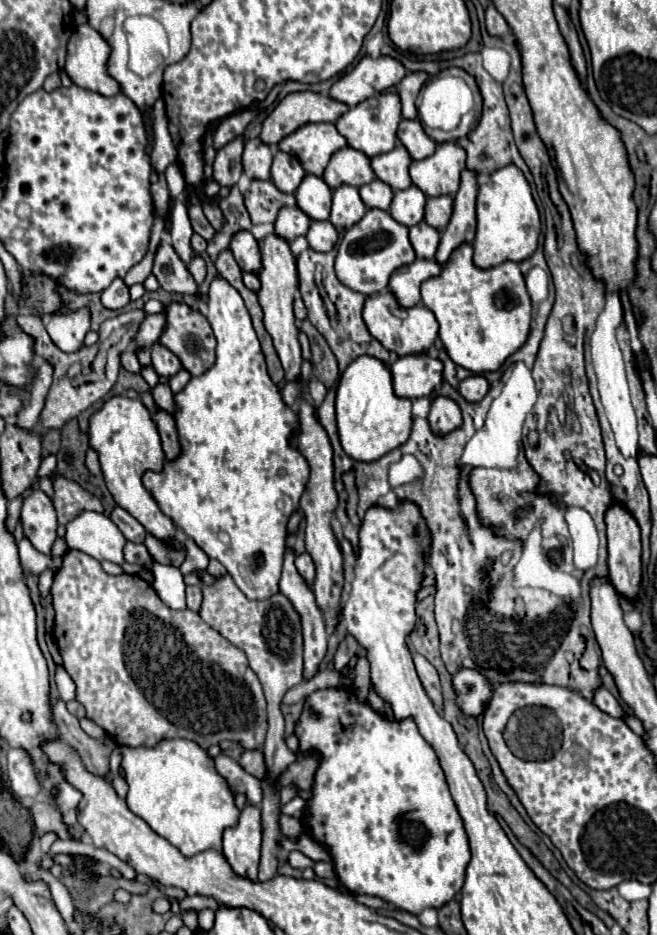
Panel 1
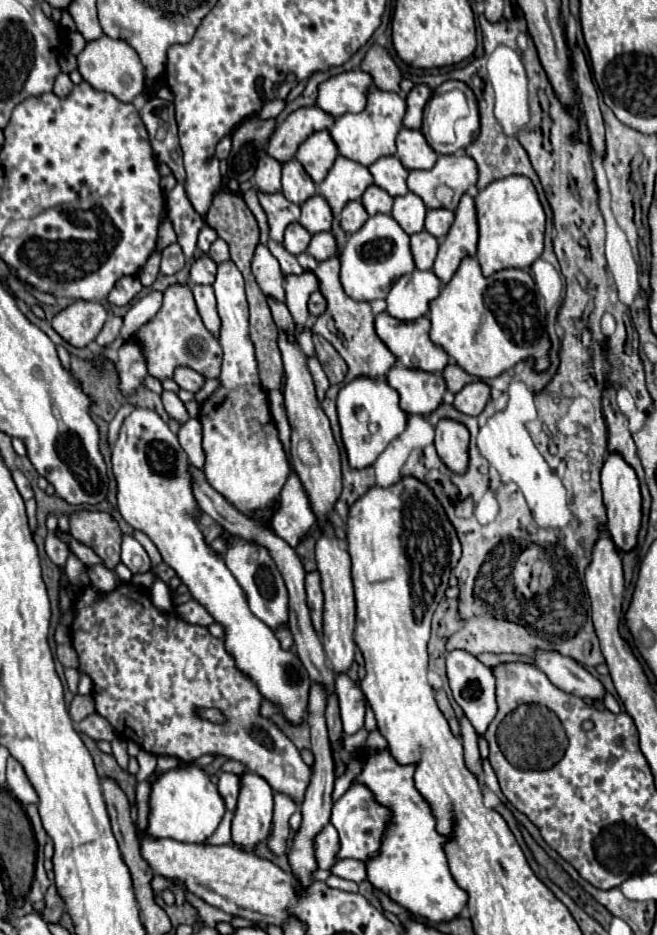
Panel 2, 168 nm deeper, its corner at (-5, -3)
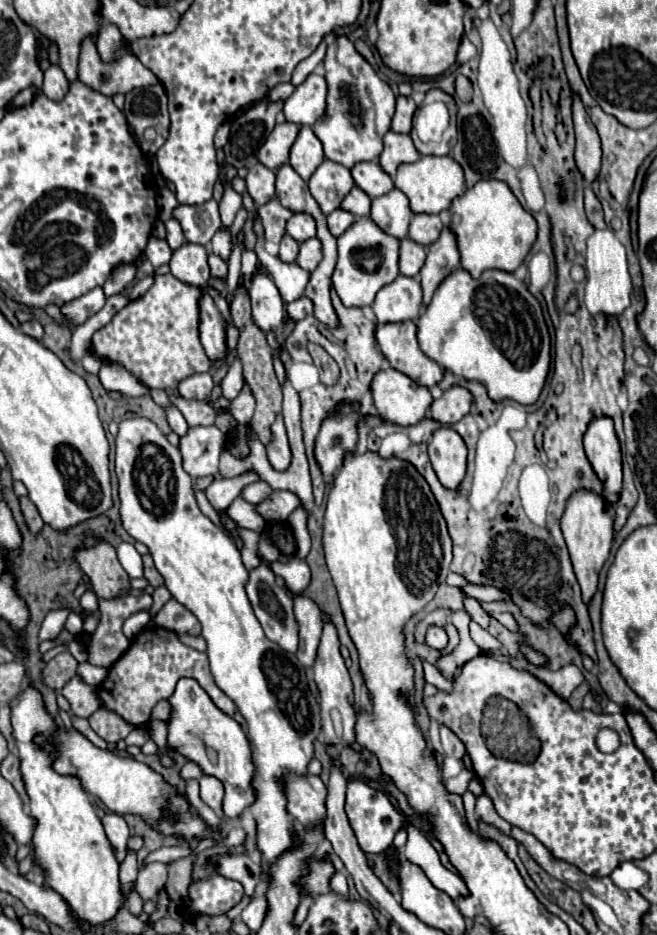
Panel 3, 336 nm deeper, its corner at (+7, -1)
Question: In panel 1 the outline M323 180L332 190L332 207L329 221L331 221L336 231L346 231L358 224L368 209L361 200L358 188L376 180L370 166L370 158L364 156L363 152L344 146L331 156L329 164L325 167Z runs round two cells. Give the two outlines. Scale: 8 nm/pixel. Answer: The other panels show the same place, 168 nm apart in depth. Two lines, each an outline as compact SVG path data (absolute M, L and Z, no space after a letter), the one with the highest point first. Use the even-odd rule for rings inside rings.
M344 146L331 156L325 167L323 180L335 191L343 184L358 189L376 180L376 176L372 172L369 157L364 156L363 152Z
M343 184L337 190L332 191L332 207L329 221L336 231L346 231L352 228L363 218L367 212L359 190L354 186Z

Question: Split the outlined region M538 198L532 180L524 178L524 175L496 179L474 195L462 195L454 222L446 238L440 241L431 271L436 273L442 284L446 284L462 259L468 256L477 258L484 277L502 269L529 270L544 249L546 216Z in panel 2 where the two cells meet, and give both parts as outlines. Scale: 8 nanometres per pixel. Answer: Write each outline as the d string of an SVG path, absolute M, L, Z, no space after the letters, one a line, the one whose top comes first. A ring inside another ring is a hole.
M524 175L496 179L482 191L474 193L479 232L475 258L484 277L502 269L529 270L542 255L546 216L538 198L532 180Z
M462 195L455 210L455 219L446 238L440 241L436 260L431 271L436 273L442 284L448 283L464 257L475 257L479 238L478 218L474 195Z

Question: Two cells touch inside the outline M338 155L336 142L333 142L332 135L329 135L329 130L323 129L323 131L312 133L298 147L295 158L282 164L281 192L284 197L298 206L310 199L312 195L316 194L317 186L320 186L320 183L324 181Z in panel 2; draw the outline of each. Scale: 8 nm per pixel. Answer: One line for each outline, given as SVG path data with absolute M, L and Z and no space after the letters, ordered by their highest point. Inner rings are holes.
M323 129L312 133L302 142L296 150L295 159L301 163L314 184L320 186L338 155L332 135L329 135L329 130Z
M295 158L282 164L281 192L288 201L298 206L317 192L317 185Z

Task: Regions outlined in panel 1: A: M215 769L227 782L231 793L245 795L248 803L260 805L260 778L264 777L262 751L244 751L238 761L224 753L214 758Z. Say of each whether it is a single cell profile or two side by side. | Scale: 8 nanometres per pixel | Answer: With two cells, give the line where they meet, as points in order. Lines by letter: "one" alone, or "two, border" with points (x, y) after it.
A: two, border (238, 761), (237, 763), (245, 771), (259, 779)

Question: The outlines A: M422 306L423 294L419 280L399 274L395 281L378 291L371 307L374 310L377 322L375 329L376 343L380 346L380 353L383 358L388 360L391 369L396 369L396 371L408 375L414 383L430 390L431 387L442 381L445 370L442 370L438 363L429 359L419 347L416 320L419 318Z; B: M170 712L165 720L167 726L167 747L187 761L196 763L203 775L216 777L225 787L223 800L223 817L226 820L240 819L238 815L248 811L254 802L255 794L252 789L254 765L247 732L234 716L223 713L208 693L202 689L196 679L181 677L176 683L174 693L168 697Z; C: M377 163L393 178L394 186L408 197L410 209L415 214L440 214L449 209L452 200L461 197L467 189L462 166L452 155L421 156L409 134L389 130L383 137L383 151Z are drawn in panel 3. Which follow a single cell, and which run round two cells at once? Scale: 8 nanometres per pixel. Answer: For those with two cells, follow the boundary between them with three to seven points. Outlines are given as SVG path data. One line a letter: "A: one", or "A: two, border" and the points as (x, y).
A: two, border (415, 321), (408, 319), (399, 322), (389, 321), (377, 324)
B: one
C: two, border (420, 155), (413, 162), (402, 163), (397, 168), (394, 178)

